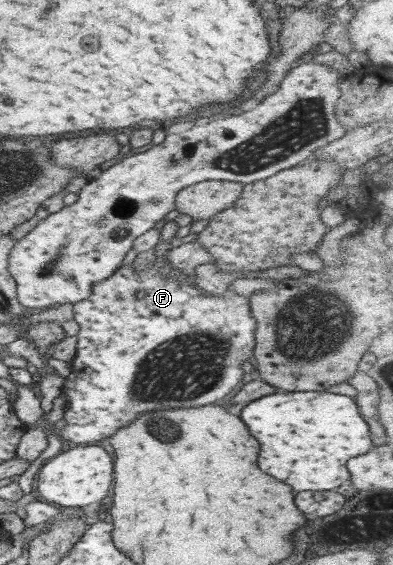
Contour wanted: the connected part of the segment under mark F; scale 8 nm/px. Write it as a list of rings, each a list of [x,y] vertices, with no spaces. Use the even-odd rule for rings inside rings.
[[[133,264],[121,266],[117,268],[107,279],[93,284],[91,293],[81,301],[73,304],[74,321],[78,325],[76,333],[75,355],[70,363],[71,372],[64,378],[62,389],[58,395],[64,401],[63,427],[56,431],[57,437],[61,441],[71,441],[76,445],[92,444],[94,441],[101,441],[110,435],[113,435],[118,429],[129,425],[129,421],[133,421],[140,413],[144,411],[153,411],[154,409],[179,409],[180,407],[201,407],[201,405],[209,405],[215,403],[217,399],[225,397],[233,387],[237,387],[237,383],[243,377],[241,364],[245,361],[253,360],[254,349],[254,318],[250,316],[250,307],[248,299],[239,296],[231,290],[226,290],[221,296],[209,296],[195,286],[185,284],[183,279],[175,277],[173,273],[161,273],[161,269],[149,266],[144,270],[140,270],[139,274],[133,272]]]

